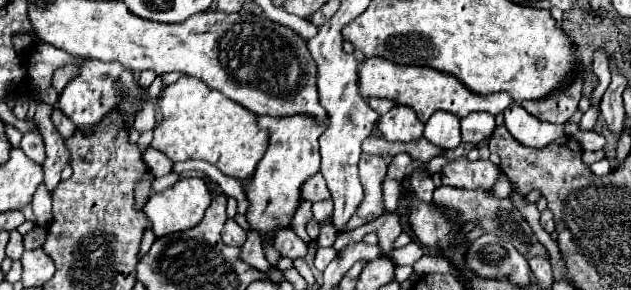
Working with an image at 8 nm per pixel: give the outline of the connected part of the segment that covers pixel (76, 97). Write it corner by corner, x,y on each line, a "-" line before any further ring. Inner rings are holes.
95,59
85,61
79,69
81,69
81,75
69,81
59,97
61,111
77,125
79,131
83,131
85,135
91,135
93,127
99,125
105,119
105,115
115,111
119,105
121,105
123,123
135,121
135,115
141,111
141,105
149,99
149,95
147,95
147,89
139,85
131,69
125,69
123,65
117,65
117,63
105,63

